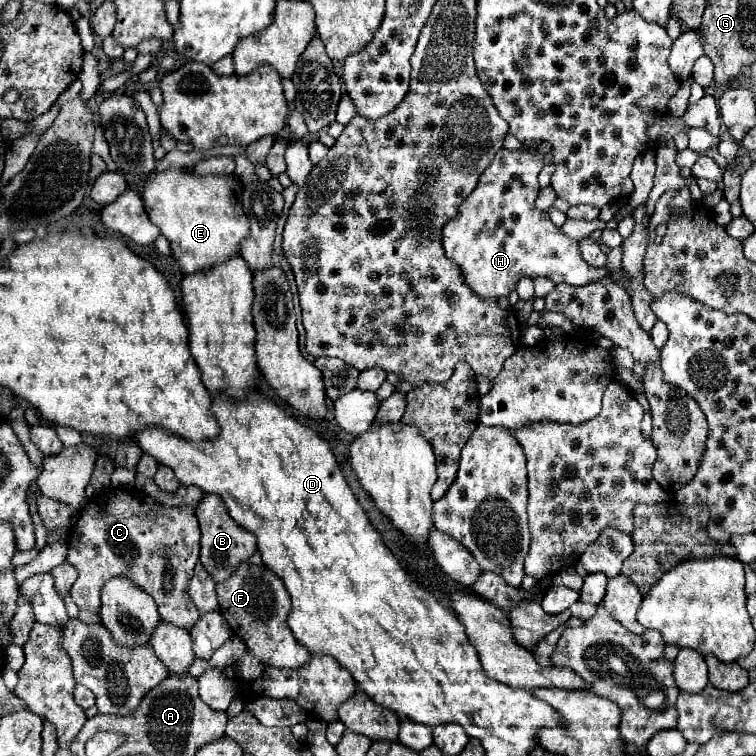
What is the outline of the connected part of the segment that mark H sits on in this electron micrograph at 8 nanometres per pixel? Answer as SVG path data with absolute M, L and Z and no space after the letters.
M506 150L496 152L492 164L480 176L478 188L462 202L456 218L442 228L444 254L458 264L464 282L484 300L508 298L520 278L546 276L554 284L566 282L584 286L610 276L624 286L624 272L610 274L606 268L590 268L578 252L578 242L568 238L558 226L534 206L540 184L538 174L544 168L544 158L536 150Z

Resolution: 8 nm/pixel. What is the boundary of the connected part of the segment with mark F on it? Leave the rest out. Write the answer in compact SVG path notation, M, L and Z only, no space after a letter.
M240 564L228 580L216 586L216 592L220 610L228 620L228 626L246 642L258 662L278 668L300 668L310 660L310 652L294 638L288 626L288 614L292 610L290 596L282 580L272 574L272 570L268 570L266 566Z

